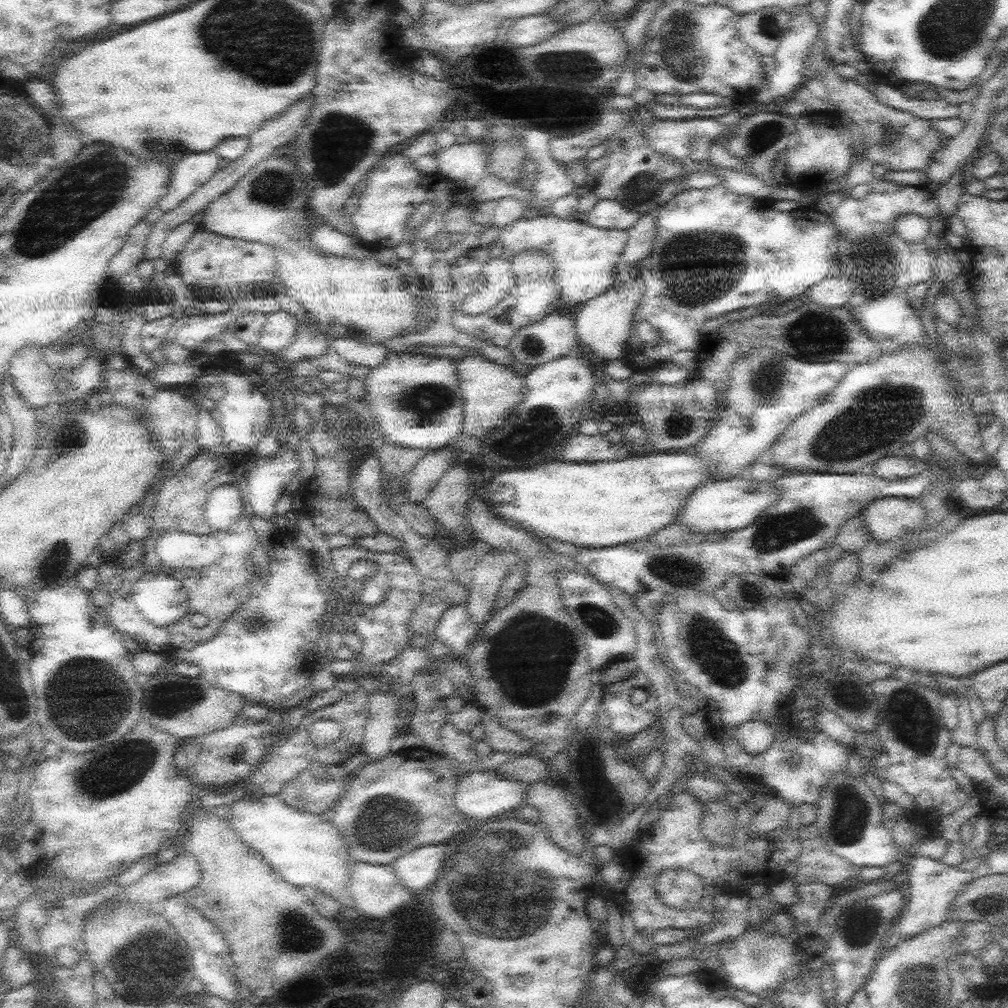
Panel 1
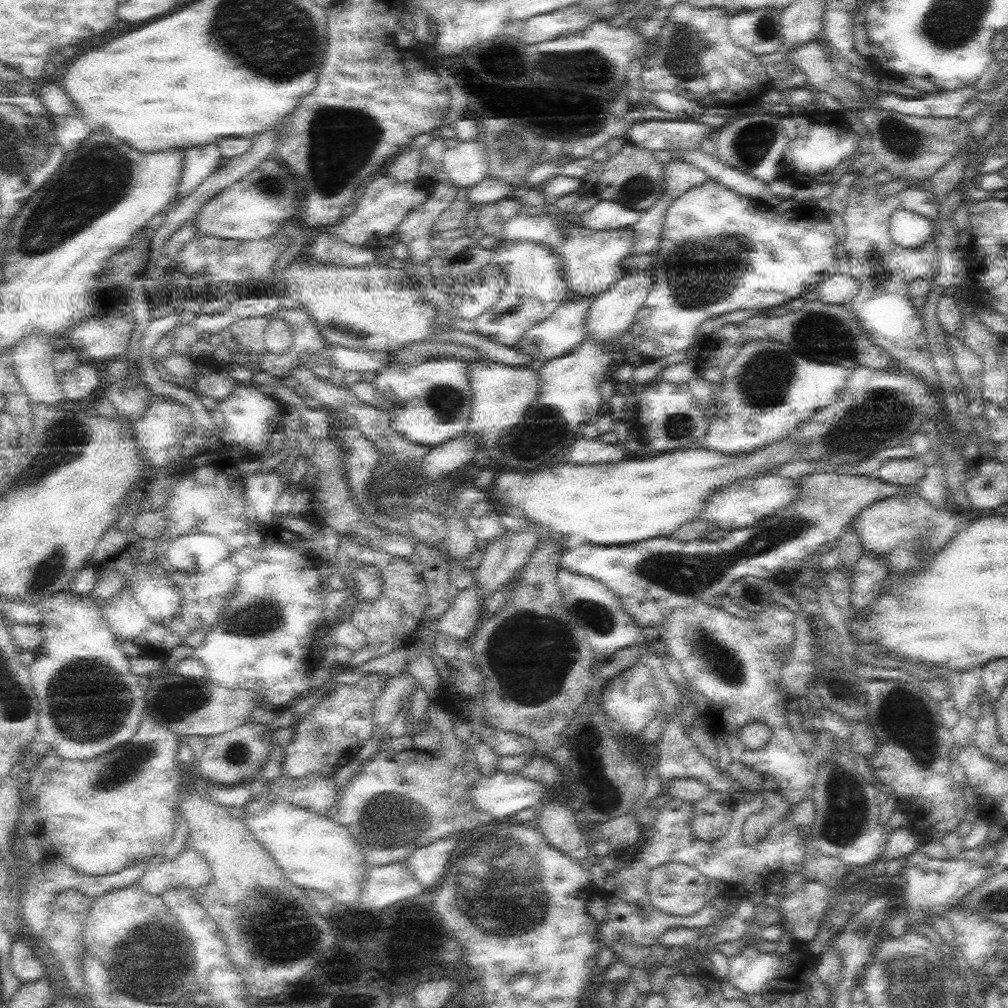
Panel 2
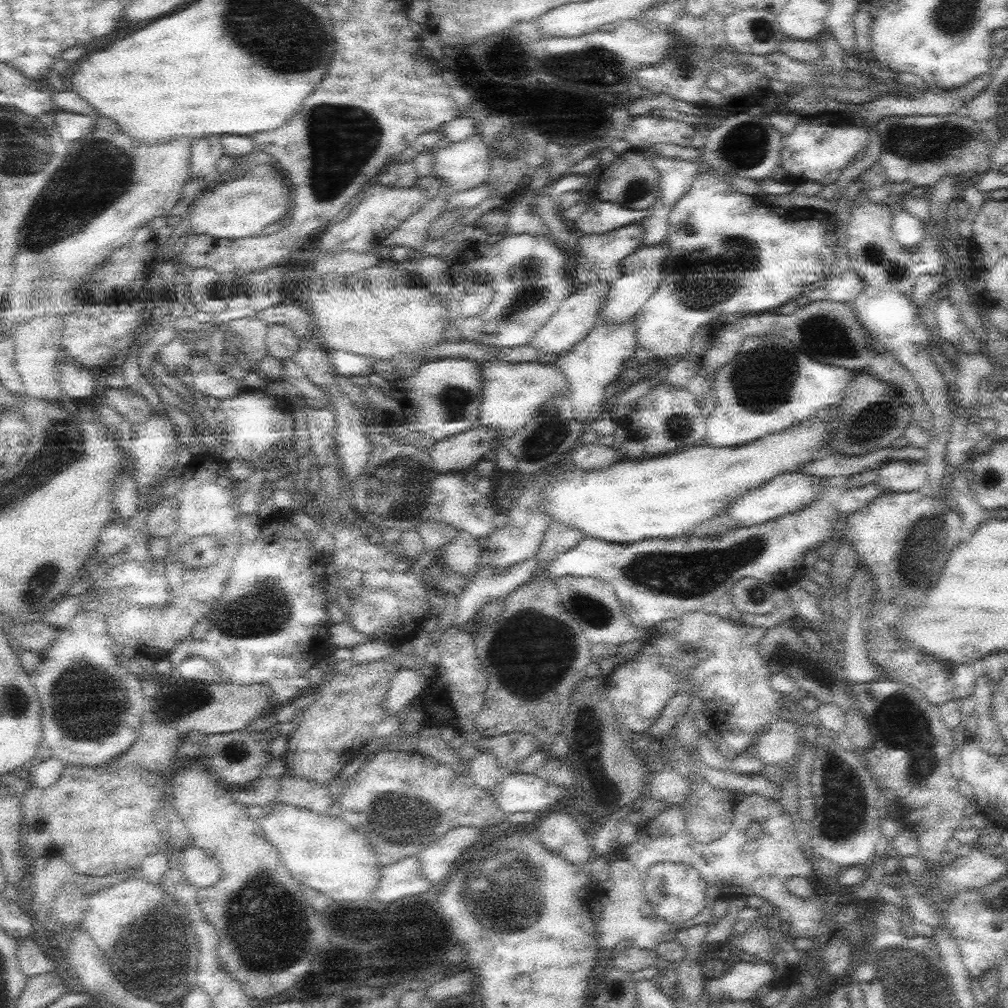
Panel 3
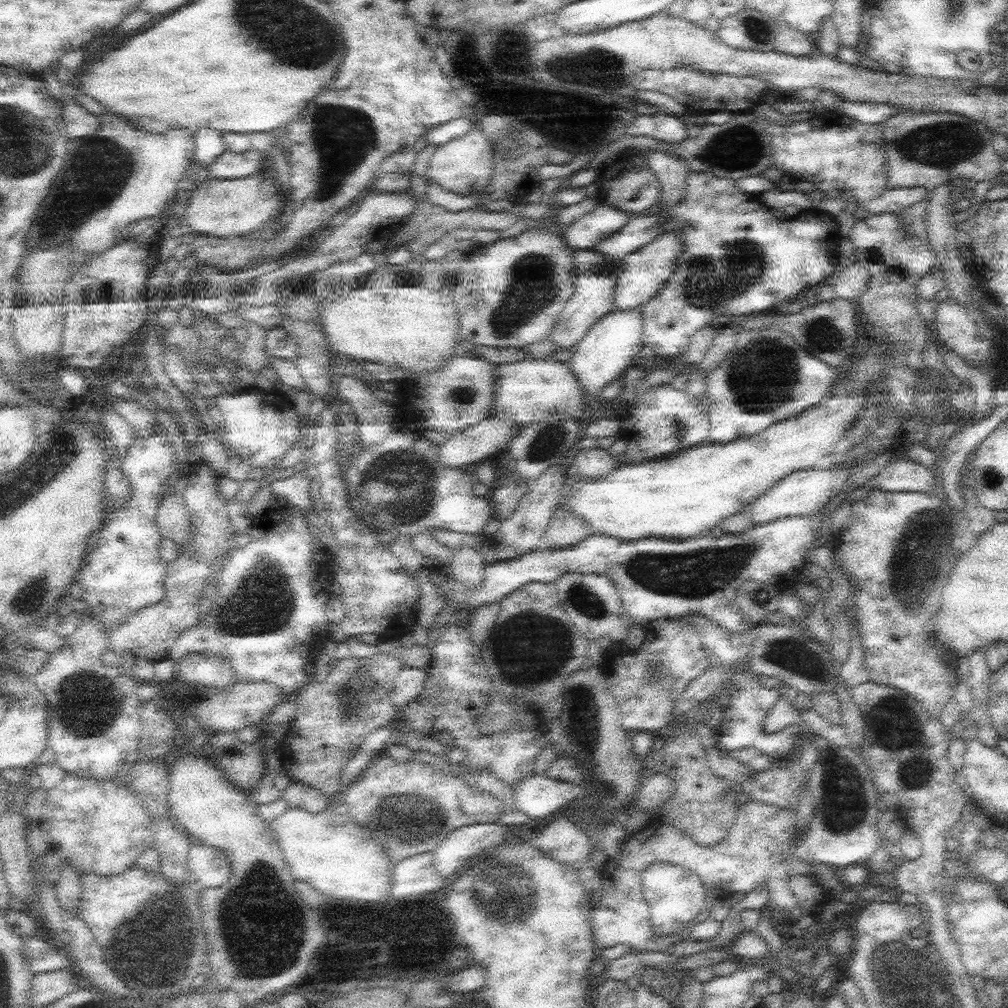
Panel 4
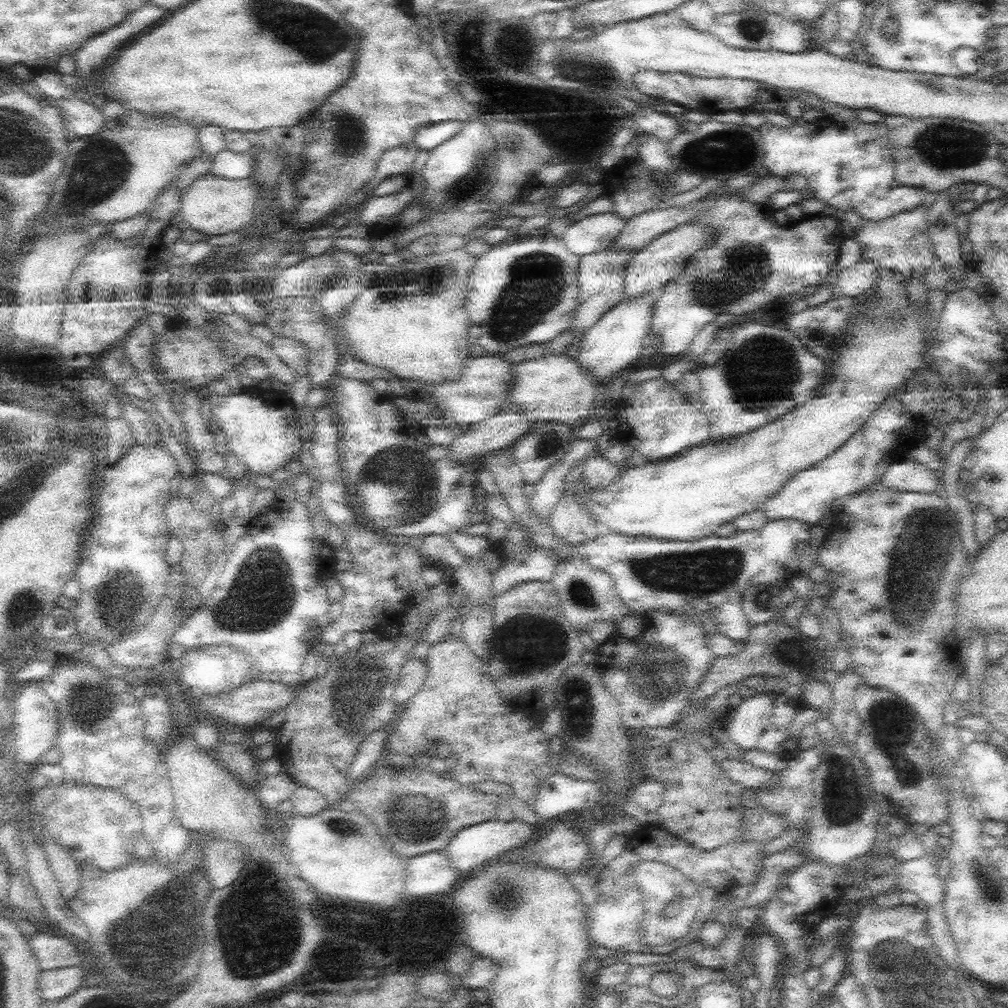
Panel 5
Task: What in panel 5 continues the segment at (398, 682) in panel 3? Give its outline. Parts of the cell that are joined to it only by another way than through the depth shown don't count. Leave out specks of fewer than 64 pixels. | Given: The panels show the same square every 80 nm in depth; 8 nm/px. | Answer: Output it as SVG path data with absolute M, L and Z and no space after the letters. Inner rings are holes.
M412 657L404 663L399 676L399 683L394 693L399 707L406 705L422 690L427 674L427 661Z

